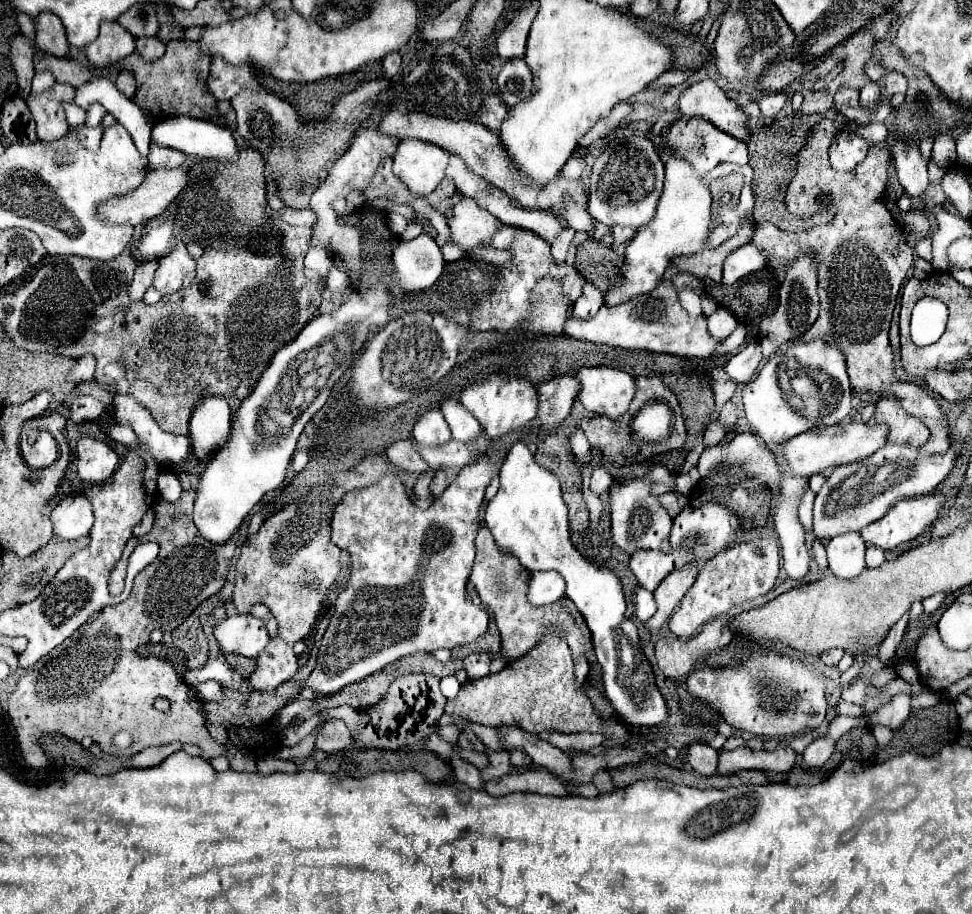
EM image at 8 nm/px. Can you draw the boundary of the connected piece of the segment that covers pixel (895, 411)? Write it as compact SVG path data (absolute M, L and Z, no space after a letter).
M881 397L875 403L877 411L873 417L873 423L883 423L889 429L887 441L899 443L899 445L913 445L921 447L929 439L929 429L913 415L907 415L905 409L891 397Z

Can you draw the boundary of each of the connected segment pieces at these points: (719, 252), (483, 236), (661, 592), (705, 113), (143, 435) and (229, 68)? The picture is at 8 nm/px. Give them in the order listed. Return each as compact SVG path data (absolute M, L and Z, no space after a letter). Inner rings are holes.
M745 225L737 231L735 237L727 239L725 243L721 243L717 249L705 249L697 255L691 257L675 257L673 263L681 273L691 273L697 279L711 279L715 283L721 281L721 267L723 267L723 259L735 251L737 247L749 243L753 239L753 225Z
M469 197L453 205L453 215L447 223L451 229L449 243L459 245L467 255L471 255L477 247L489 247L493 233L501 227L497 217Z
M687 565L683 569L677 569L673 573L669 573L661 581L661 585L653 593L655 601L657 601L657 613L645 623L645 627L651 633L657 633L661 629L661 625L673 615L673 611L681 603L683 595L695 583L695 577L697 577L697 567L695 565Z
M703 79L687 87L681 93L677 107L683 117L701 115L715 127L721 127L721 131L741 141L749 141L751 117L733 99L729 99L713 79Z
M119 393L113 401L113 415L117 423L127 423L137 437L149 447L153 459L159 464L175 464L187 457L189 453L189 439L183 435L173 435L161 431L161 427L155 423L151 413L141 407L141 403L129 395Z
M221 57L211 59L211 73L207 79L209 91L215 99L233 99L243 89L261 89L261 81L249 69L249 65L231 65Z

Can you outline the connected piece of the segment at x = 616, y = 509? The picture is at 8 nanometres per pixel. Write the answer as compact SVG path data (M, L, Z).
M621 479L615 481L609 491L611 503L611 539L617 547L627 553L639 549L659 549L661 541L669 537L671 517L667 509L659 503L655 495L651 495L651 483L645 479Z

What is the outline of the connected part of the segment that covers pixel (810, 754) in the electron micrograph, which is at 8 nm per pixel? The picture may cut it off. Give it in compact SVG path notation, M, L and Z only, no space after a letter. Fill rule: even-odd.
M817 737L805 751L803 751L803 763L807 767L823 767L825 761L831 757L835 743L827 737Z

